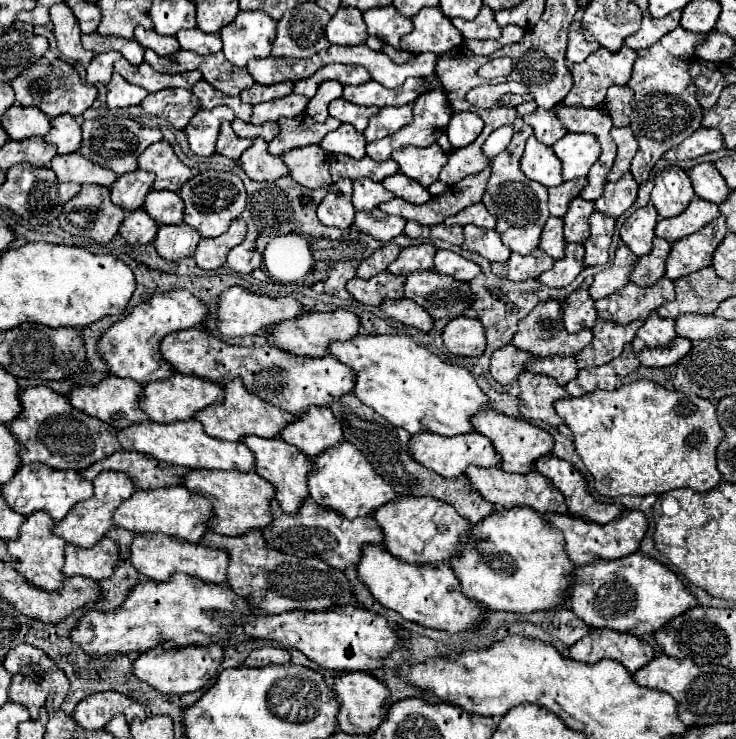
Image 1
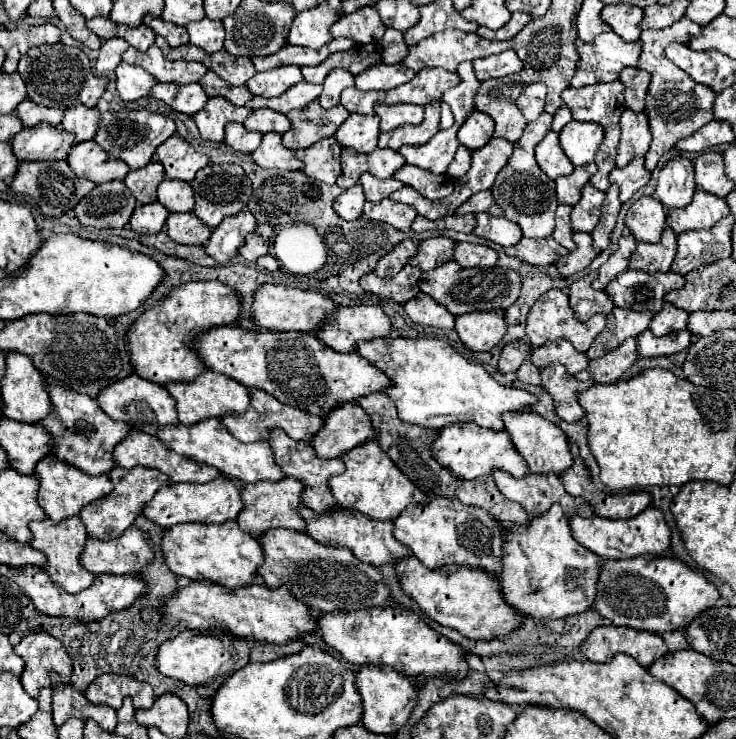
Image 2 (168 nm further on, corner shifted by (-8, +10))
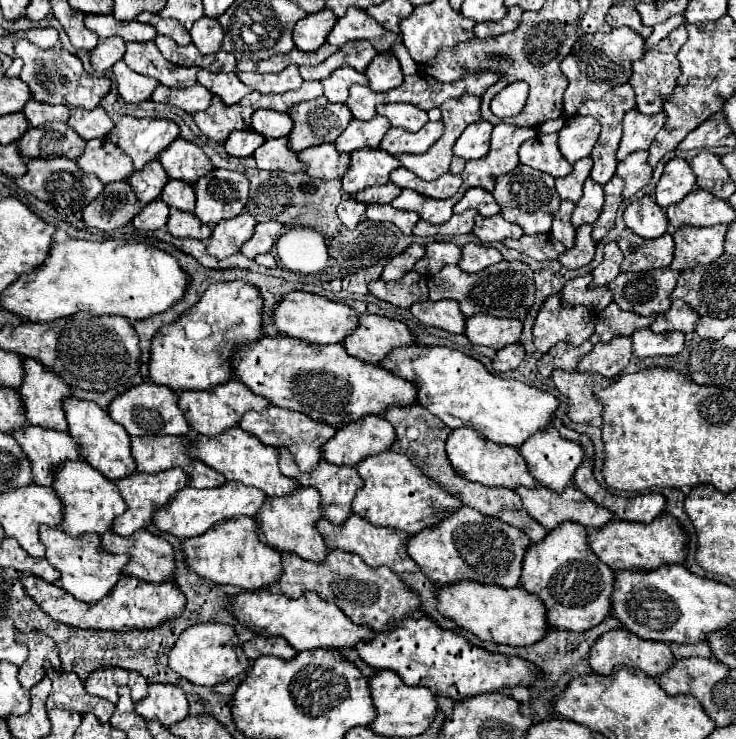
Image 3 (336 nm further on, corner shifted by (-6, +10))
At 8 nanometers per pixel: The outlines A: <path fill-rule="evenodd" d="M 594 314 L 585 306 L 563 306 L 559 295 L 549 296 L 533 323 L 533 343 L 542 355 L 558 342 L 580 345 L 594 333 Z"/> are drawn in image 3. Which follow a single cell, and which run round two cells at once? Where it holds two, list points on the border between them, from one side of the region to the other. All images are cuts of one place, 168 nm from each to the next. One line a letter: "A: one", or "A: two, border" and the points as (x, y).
A: one

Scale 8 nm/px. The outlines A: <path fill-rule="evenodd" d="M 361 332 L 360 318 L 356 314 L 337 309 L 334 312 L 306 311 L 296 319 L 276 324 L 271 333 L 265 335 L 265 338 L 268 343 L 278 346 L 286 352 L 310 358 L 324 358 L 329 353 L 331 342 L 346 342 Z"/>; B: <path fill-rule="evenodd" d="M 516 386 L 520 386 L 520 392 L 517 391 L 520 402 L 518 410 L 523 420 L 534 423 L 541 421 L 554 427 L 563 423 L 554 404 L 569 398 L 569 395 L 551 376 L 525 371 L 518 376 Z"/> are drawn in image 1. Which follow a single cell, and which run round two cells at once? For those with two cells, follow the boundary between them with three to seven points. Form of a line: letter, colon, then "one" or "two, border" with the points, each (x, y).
A: one
B: one

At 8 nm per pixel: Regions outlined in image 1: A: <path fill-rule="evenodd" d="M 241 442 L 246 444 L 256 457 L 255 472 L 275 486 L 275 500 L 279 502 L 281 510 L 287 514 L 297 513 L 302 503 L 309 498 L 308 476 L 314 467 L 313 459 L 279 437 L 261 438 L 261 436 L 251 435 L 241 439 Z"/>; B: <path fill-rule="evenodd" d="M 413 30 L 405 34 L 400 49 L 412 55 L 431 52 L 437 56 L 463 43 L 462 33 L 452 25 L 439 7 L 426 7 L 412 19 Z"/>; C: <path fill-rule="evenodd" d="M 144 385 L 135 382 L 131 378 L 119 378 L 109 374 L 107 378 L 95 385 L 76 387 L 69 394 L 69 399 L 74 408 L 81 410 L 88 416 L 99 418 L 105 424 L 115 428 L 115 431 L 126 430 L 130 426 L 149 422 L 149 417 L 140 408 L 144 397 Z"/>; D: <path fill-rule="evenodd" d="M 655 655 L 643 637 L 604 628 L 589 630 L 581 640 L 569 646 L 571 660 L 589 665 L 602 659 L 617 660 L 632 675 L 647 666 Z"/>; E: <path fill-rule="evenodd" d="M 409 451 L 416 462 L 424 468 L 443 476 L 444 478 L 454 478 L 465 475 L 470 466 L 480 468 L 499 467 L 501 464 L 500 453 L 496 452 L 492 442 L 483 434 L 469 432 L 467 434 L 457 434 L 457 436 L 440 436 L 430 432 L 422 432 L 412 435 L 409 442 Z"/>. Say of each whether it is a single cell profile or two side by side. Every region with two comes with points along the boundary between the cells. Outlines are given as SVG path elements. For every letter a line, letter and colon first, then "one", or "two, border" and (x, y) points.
A: one
B: one
C: one
D: one
E: one

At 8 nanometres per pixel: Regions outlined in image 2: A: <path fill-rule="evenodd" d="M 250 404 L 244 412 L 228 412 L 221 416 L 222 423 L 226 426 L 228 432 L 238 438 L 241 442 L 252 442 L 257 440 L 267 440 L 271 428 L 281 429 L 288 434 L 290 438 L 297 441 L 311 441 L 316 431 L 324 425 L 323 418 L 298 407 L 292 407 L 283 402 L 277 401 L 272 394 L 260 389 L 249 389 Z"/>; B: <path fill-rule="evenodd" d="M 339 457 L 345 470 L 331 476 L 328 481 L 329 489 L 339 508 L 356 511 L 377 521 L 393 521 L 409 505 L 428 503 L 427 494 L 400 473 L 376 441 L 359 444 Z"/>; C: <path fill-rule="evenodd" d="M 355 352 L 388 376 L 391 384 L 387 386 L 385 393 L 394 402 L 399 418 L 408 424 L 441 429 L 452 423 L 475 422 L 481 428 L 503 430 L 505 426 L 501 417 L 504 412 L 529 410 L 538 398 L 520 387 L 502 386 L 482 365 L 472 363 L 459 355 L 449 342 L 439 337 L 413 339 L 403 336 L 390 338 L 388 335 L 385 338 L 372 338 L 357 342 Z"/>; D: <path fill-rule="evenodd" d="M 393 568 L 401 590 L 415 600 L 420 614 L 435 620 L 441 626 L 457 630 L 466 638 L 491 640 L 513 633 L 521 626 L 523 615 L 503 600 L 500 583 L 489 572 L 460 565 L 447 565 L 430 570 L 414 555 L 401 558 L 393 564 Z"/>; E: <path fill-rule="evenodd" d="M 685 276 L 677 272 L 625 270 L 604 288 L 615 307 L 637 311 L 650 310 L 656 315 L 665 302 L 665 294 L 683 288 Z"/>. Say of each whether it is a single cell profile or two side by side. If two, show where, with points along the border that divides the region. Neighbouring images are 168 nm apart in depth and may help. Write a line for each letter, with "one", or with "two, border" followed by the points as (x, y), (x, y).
A: one
B: one
C: one
D: one
E: one

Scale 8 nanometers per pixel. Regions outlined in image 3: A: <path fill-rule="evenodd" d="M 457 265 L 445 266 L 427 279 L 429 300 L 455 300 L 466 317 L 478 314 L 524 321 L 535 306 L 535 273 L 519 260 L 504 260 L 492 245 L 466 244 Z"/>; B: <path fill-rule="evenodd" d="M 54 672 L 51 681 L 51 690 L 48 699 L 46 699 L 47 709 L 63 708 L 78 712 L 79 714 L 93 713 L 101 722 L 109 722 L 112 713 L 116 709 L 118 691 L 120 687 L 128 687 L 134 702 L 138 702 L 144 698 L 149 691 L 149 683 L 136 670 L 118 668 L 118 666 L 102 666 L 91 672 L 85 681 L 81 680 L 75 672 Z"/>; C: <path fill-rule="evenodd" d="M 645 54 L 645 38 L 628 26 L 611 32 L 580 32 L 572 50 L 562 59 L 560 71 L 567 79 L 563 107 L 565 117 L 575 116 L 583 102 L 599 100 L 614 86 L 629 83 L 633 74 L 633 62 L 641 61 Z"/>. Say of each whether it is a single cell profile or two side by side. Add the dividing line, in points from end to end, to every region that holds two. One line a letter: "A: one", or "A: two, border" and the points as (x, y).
A: two, border (503, 259), (472, 273), (466, 272), (456, 265)
B: two, border (84, 681), (84, 688), (88, 692), (99, 695), (114, 704)
C: one

